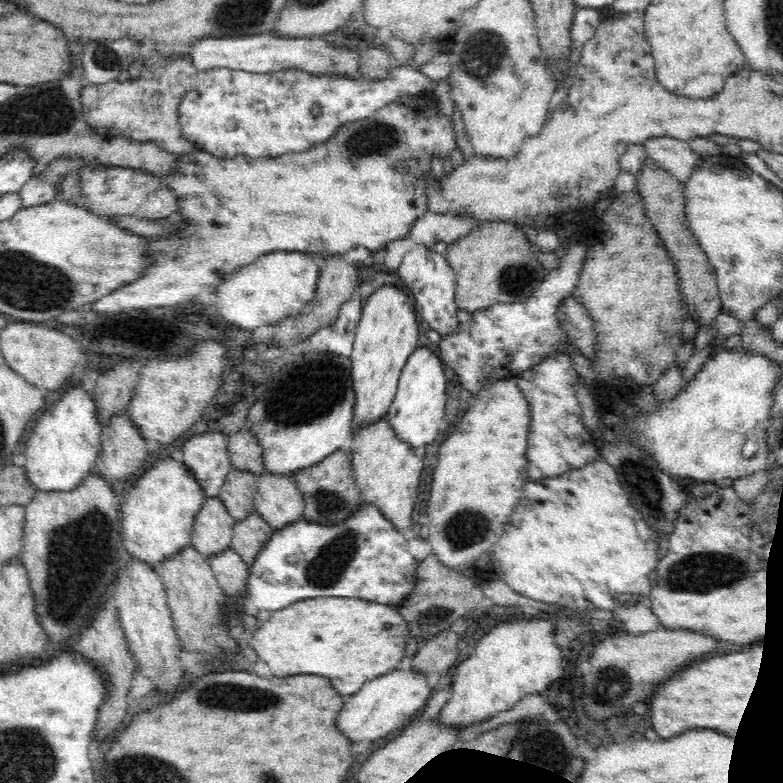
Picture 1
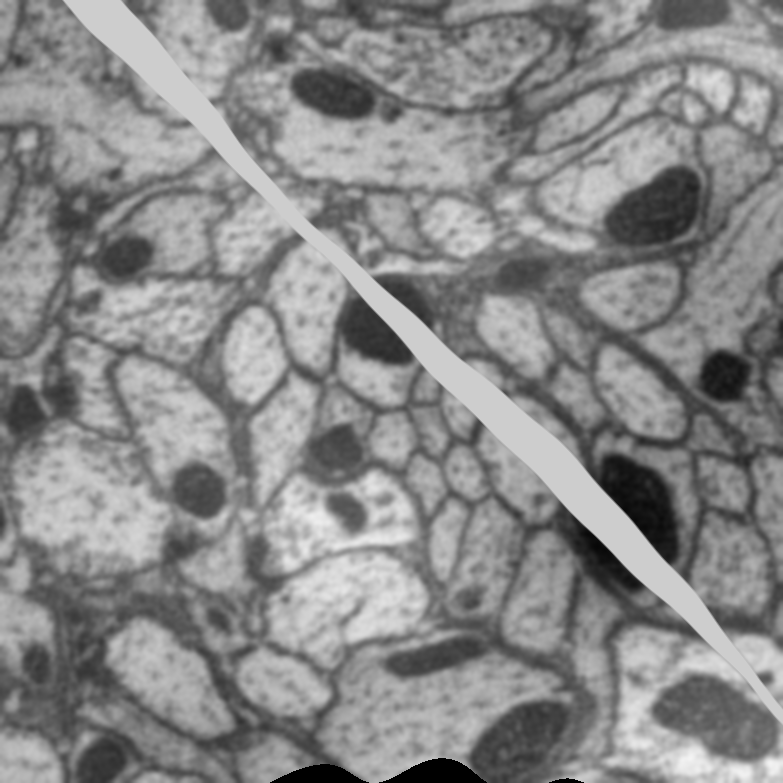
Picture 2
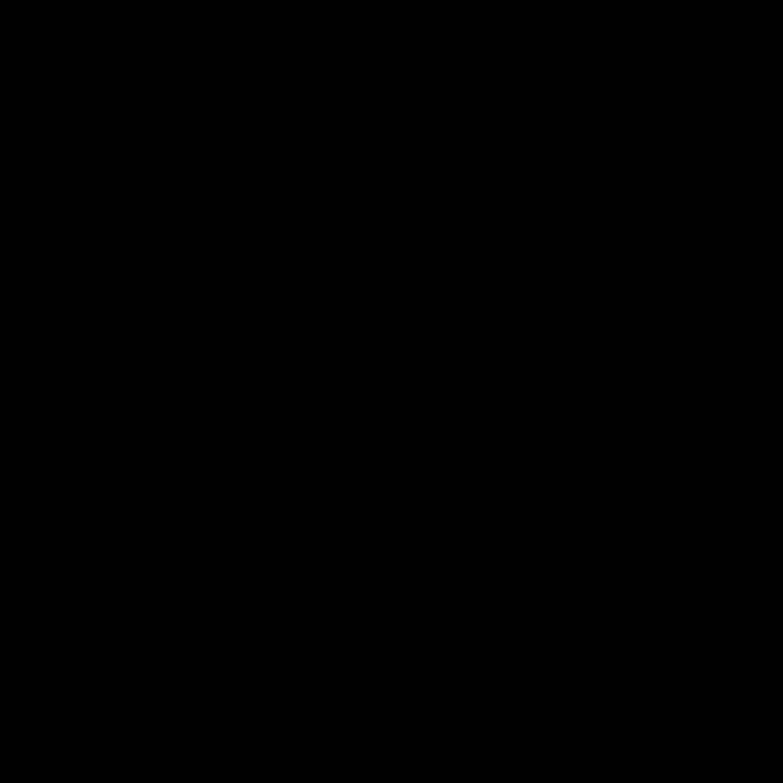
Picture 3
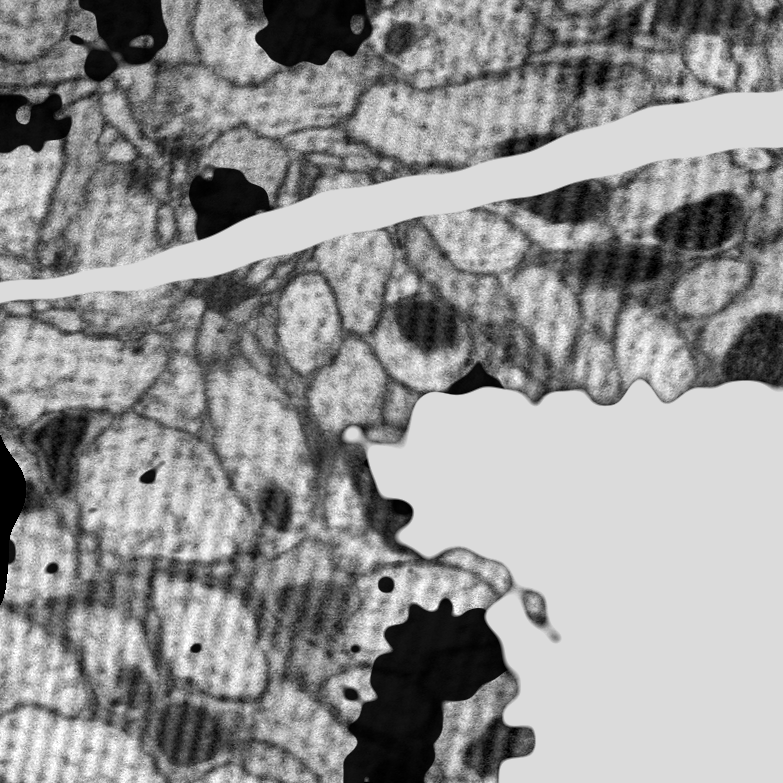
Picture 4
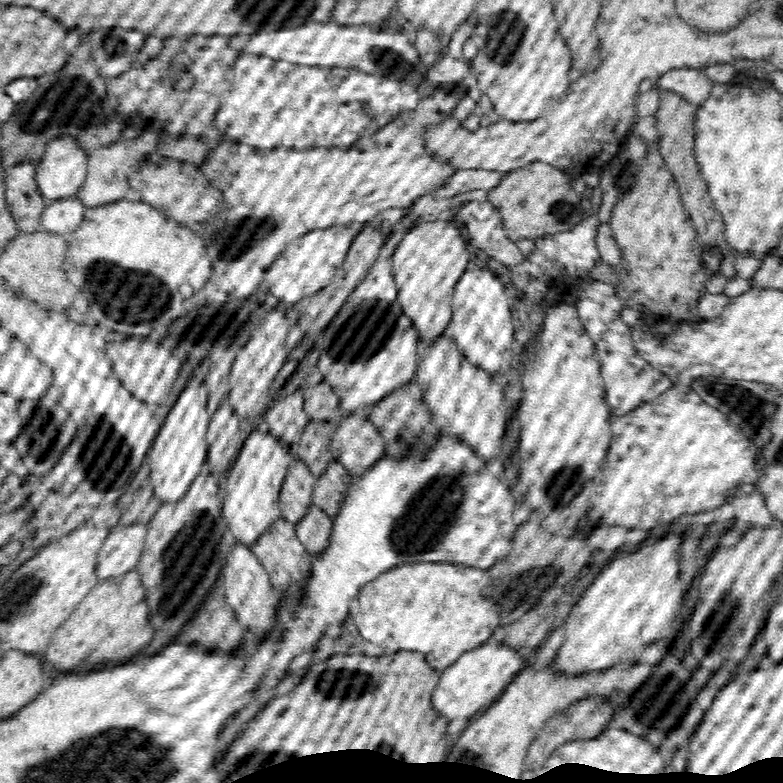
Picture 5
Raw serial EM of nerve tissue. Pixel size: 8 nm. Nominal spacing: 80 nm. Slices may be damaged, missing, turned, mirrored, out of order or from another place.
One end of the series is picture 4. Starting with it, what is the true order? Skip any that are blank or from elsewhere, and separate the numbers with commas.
4, 5, 1, 2

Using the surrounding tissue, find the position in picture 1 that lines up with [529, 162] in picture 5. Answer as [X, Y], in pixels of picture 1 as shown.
[487, 216]

